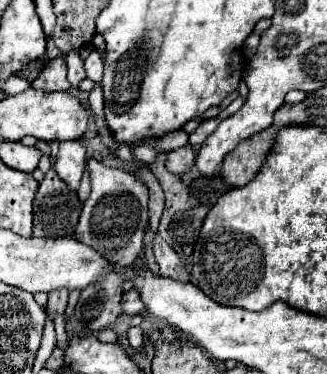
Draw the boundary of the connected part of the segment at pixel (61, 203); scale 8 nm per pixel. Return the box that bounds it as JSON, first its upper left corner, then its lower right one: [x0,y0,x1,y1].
[33,168,81,236]

